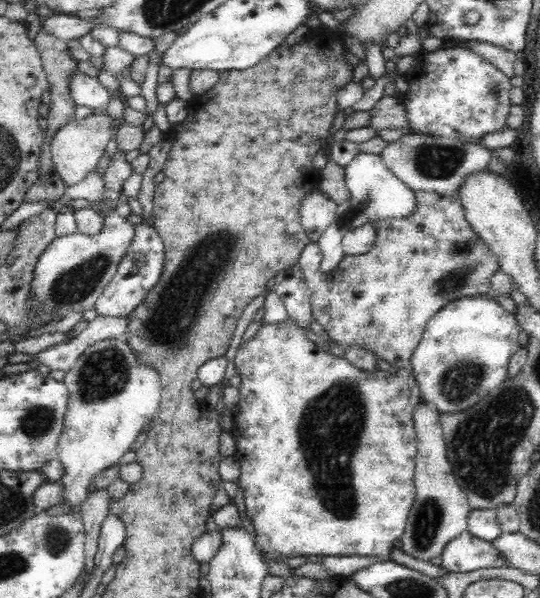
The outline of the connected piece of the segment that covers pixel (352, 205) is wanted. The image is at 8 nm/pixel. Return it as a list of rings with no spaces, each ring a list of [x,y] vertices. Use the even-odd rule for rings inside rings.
[[[361,151],[344,167],[344,173],[349,197],[344,204],[338,205],[336,218],[317,242],[321,250],[319,271],[324,273],[334,270],[336,264],[343,259],[341,240],[346,231],[372,219],[408,218],[414,214],[416,208],[414,191],[388,170],[380,155]]]

